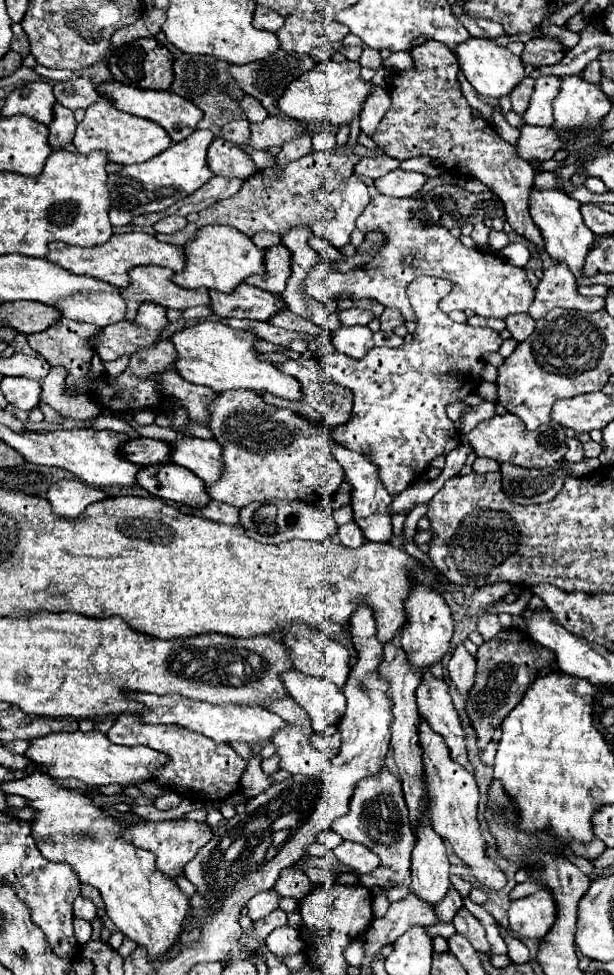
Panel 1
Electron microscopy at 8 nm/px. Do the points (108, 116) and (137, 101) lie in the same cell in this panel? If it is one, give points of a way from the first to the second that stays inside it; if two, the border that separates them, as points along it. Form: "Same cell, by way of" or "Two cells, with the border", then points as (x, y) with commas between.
Two cells, with the border (100, 96), (104, 96), (109, 100), (118, 111), (156, 122), (167, 131), (167, 134), (172, 138), (172, 143)

